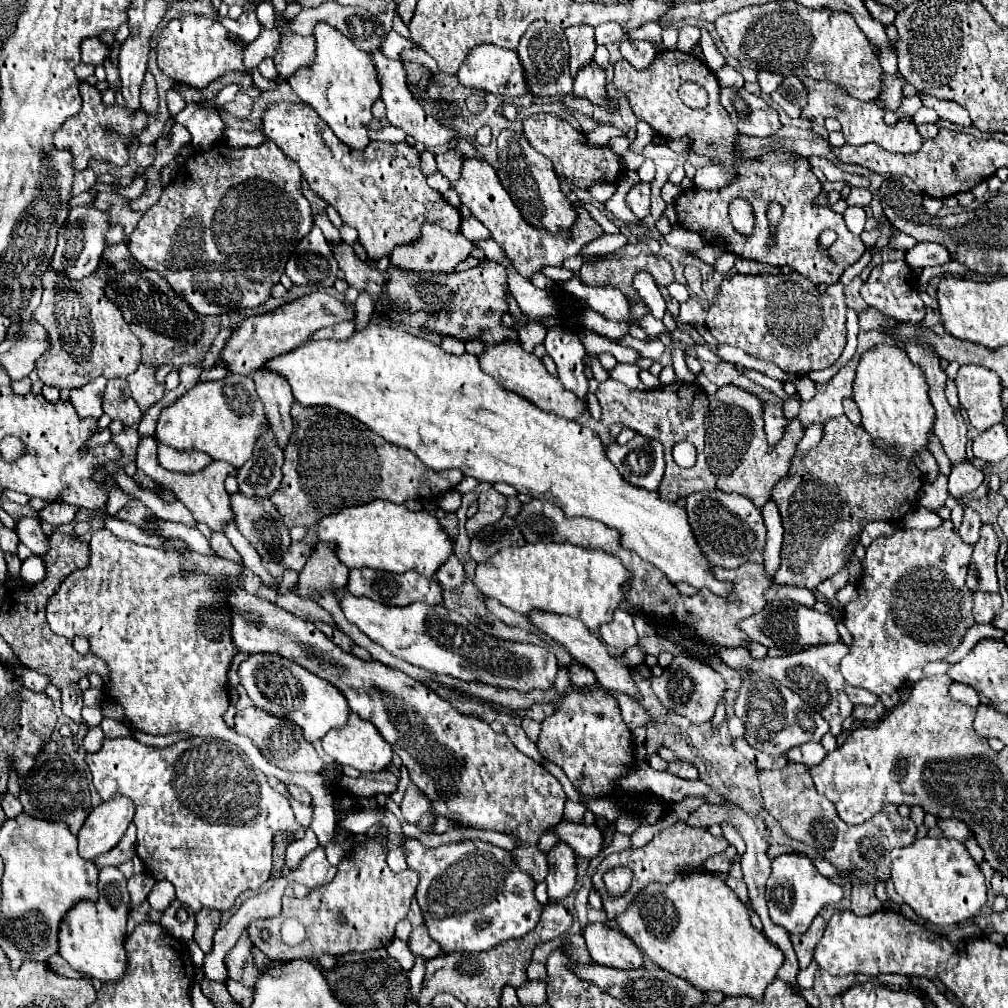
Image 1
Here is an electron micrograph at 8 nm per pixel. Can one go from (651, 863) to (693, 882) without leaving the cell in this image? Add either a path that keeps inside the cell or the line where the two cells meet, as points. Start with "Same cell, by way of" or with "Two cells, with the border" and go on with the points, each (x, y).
Two cells, with the border (617, 922), (618, 915), (627, 911), (630, 905), (633, 904), (634, 899), (648, 885), (669, 885), (682, 873), (703, 870)

